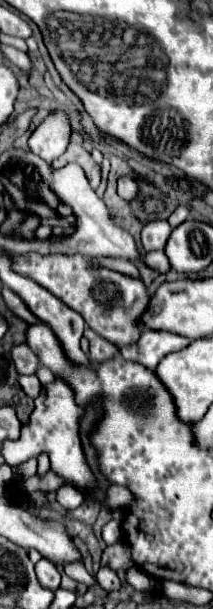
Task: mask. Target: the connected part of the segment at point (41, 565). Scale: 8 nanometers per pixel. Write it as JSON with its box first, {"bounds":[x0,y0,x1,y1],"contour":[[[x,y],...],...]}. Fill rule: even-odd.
{"bounds":[36,559,60,591],"contour":[[[40,559],[36,563],[36,575],[38,575],[38,581],[42,587],[50,589],[50,591],[56,591],[60,587],[60,571],[58,567],[52,563],[52,561],[46,561],[46,559]]]}

